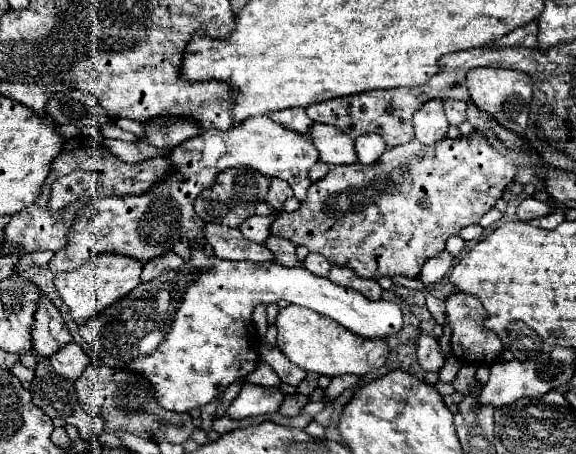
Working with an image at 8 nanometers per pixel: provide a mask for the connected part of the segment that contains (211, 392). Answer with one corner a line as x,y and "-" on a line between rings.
202,243
194,245
188,263
148,283
138,285
114,305
102,309
102,313
94,313
94,317
90,317
78,327
78,333
88,343
90,351
98,355
100,363
144,377
154,387
158,405
170,411
190,413
192,409
202,409
204,405
216,401
228,385
232,385
234,381
244,381
244,377
260,365
262,339
258,333
254,333
252,311
256,305
276,301
288,301
300,307
308,307
366,339
388,337
400,331
402,311
392,301
370,301
360,293
354,293
354,289
344,289
340,285
334,285
326,277
316,277
308,273
308,269
304,267
288,269
276,263
218,259
216,255
206,255

